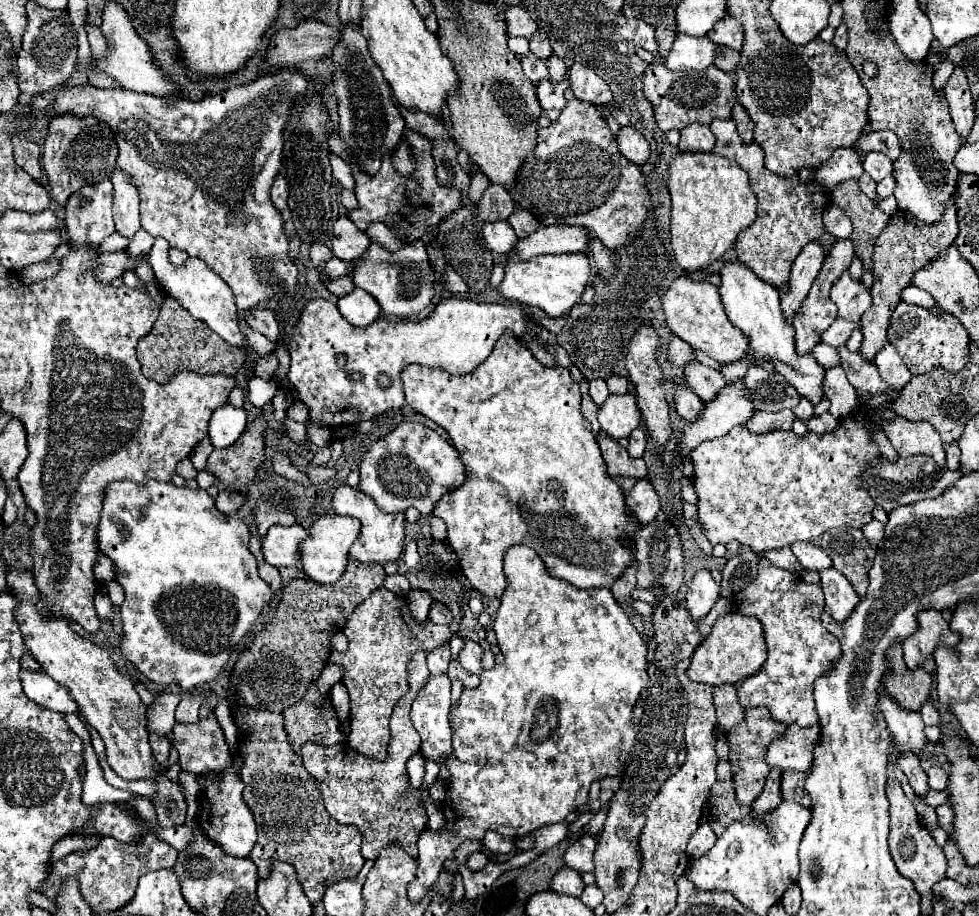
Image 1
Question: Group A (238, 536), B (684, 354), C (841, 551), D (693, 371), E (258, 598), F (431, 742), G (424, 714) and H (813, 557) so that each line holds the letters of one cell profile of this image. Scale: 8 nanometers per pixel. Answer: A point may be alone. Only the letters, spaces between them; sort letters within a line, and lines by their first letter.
A E
B
C
D
F G
H

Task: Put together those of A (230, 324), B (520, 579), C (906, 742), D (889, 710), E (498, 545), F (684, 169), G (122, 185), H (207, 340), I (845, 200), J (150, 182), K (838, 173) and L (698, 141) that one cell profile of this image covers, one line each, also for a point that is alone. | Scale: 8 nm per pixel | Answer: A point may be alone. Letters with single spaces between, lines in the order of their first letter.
A
B
C D
E
F
G
H
I
J
K
L

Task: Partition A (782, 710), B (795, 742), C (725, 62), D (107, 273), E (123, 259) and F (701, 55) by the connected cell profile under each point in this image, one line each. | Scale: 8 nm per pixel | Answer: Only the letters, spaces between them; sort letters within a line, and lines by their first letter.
A
B
C
D E
F

